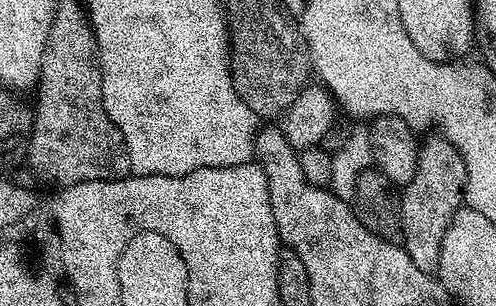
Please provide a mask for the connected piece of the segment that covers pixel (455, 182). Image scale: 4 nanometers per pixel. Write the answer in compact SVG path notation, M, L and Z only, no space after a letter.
M431 136L419 148L417 172L413 180L402 187L401 220L405 228L403 249L409 260L421 268L421 272L434 275L441 260L441 244L453 216L465 202L467 189L467 168L459 149L445 137Z

